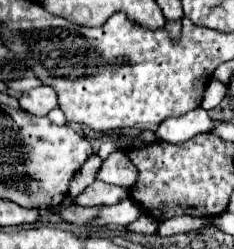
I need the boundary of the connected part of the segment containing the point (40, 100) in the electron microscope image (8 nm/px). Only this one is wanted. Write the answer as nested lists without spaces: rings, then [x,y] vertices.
[[[36,87],[20,97],[20,107],[36,117],[48,115],[58,105],[58,97],[52,87]]]

